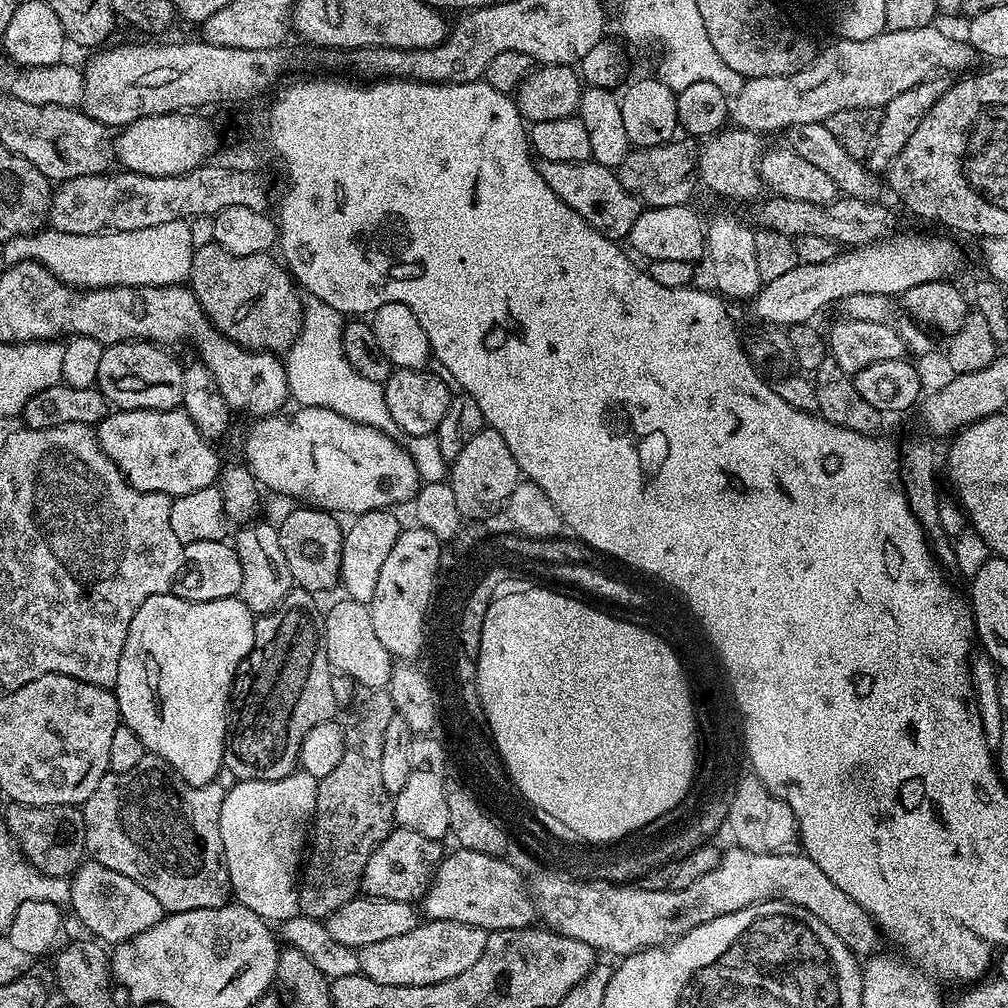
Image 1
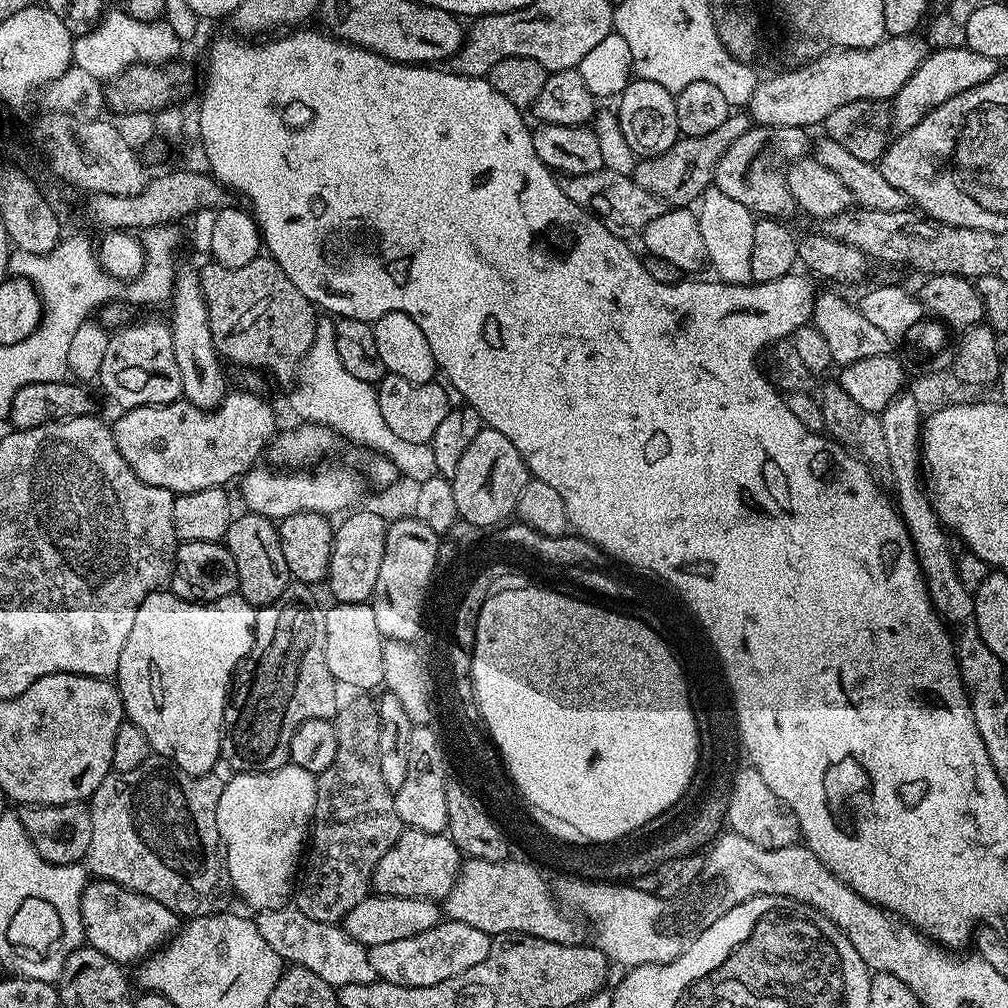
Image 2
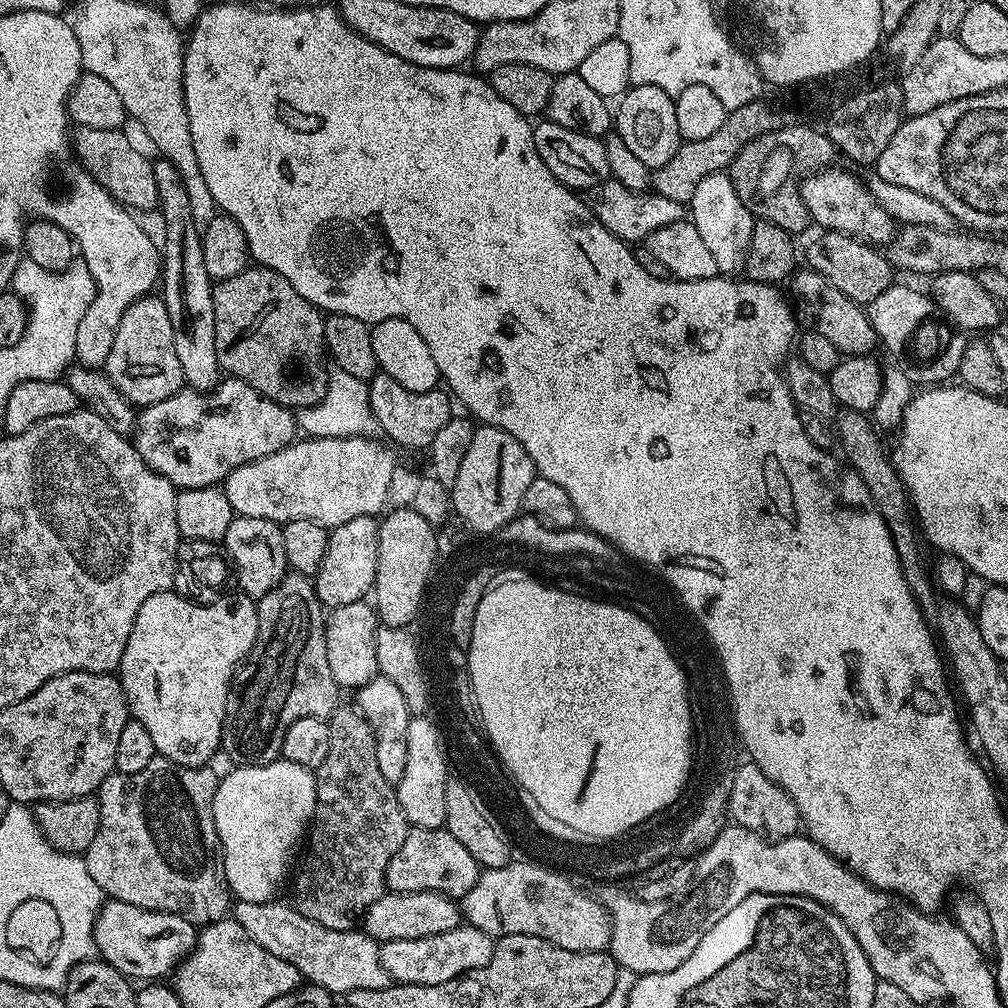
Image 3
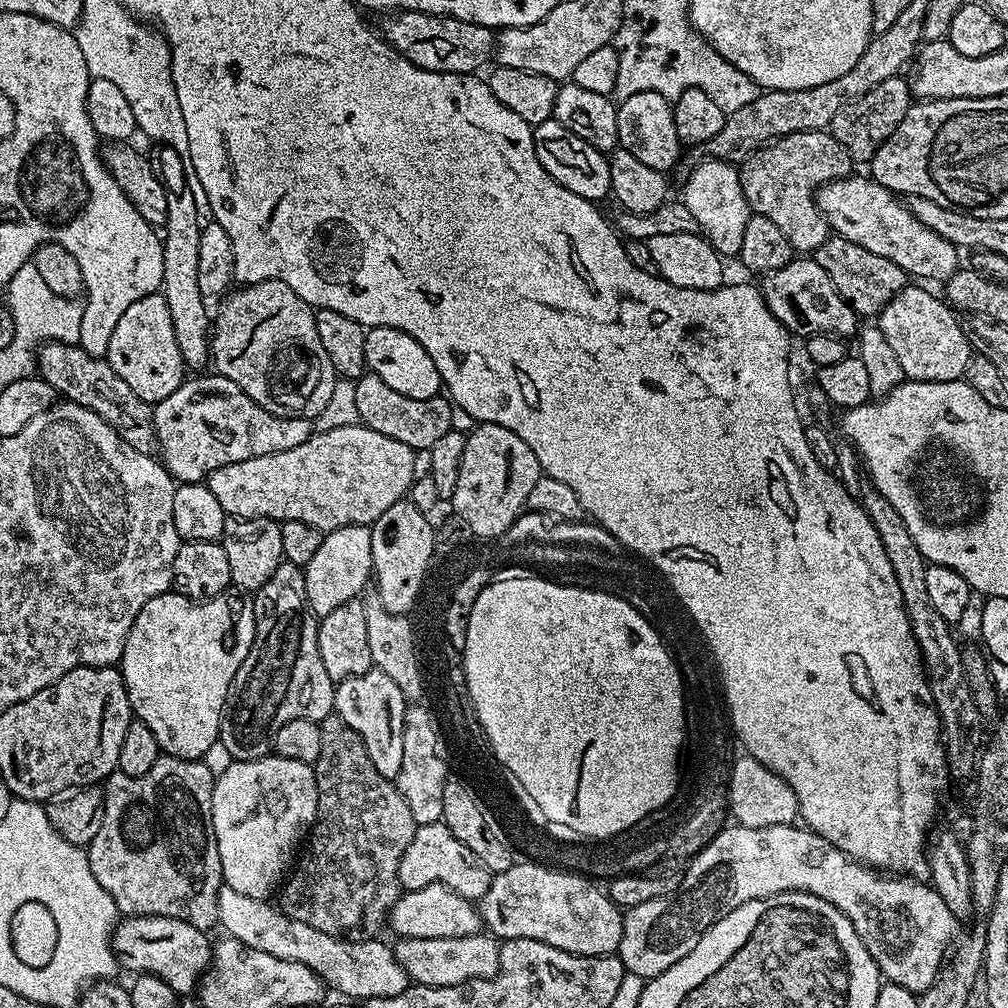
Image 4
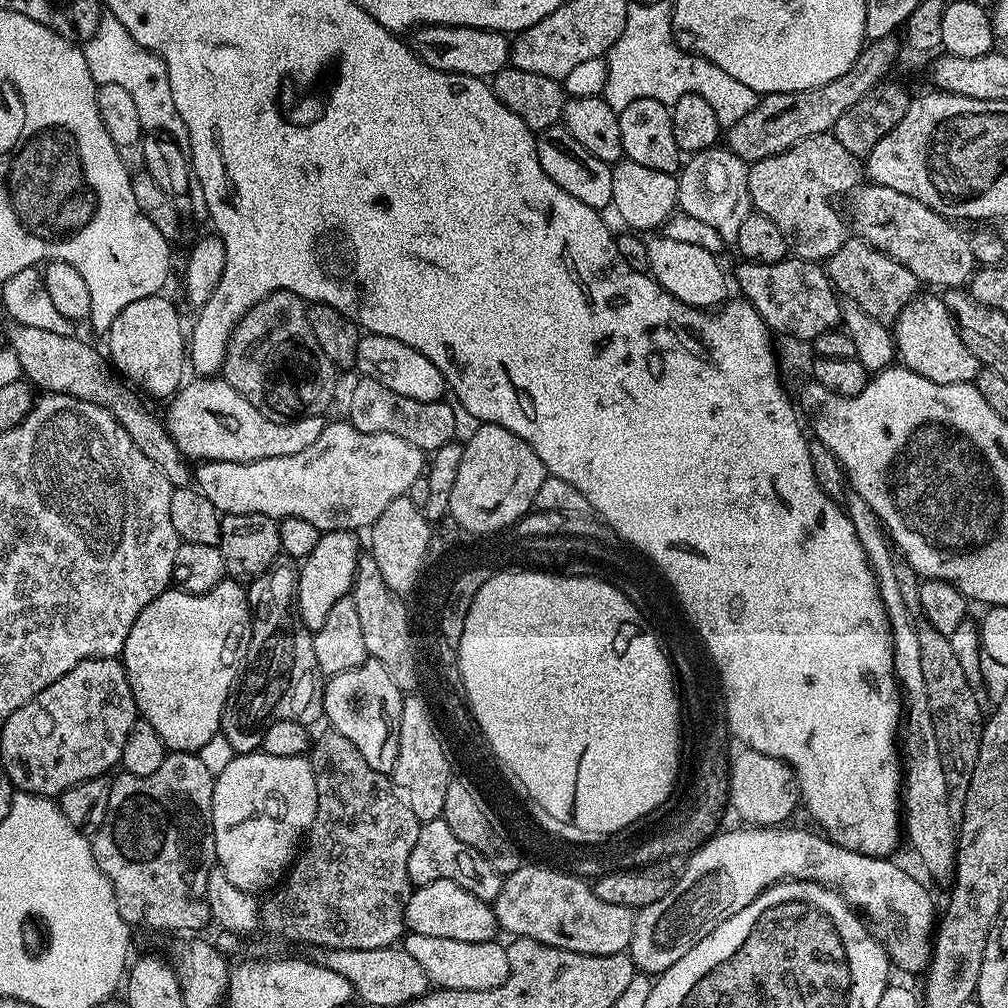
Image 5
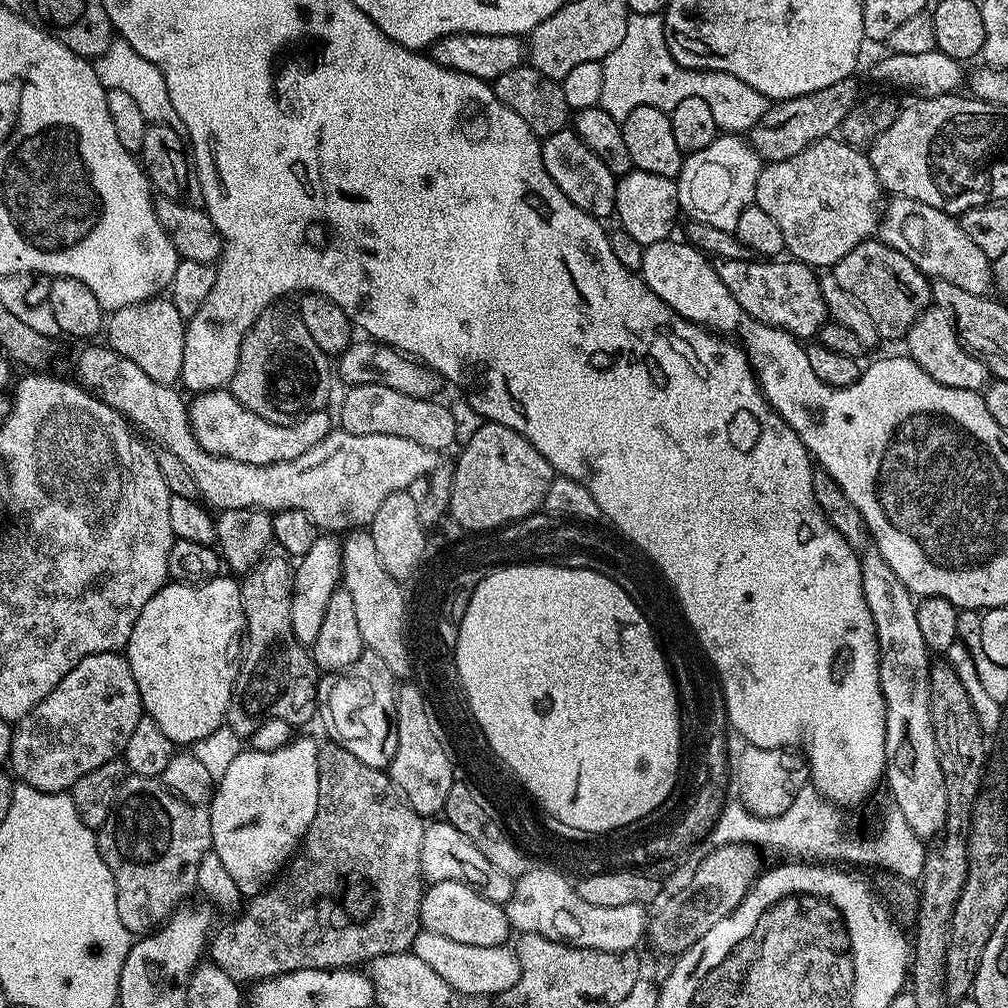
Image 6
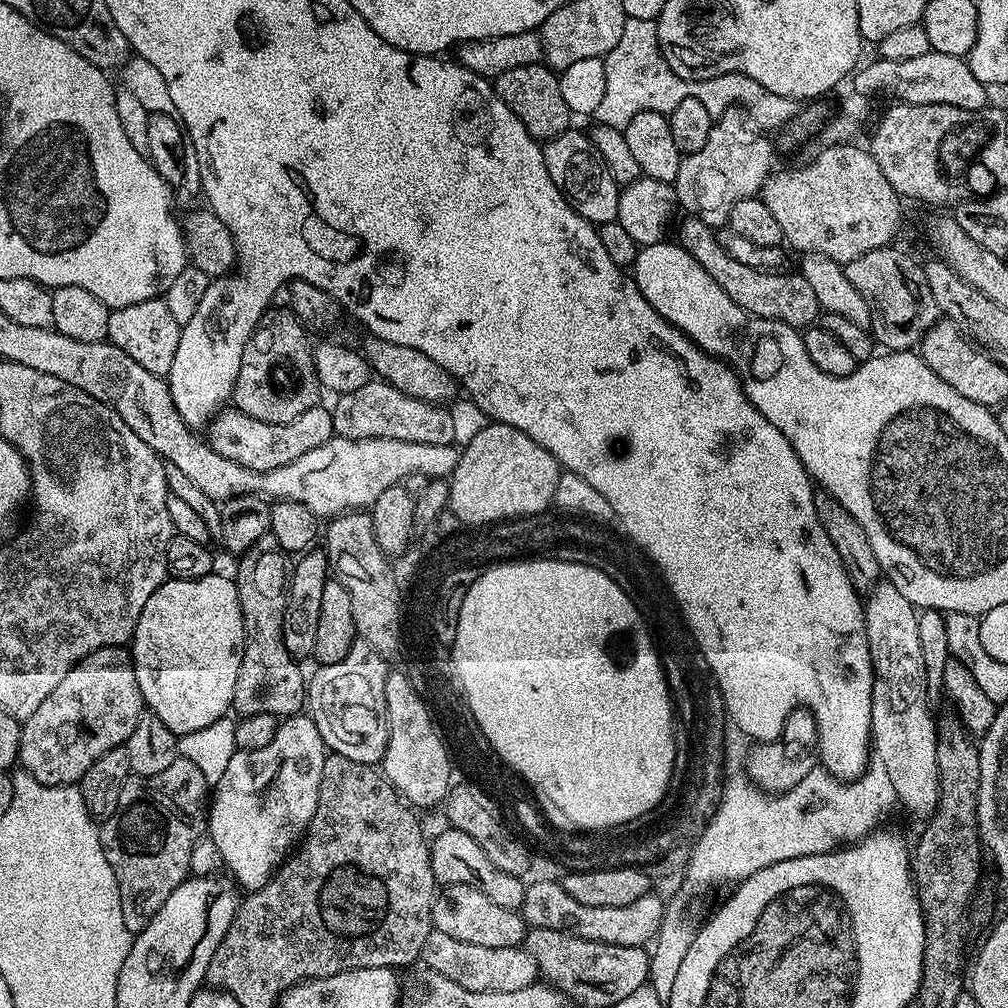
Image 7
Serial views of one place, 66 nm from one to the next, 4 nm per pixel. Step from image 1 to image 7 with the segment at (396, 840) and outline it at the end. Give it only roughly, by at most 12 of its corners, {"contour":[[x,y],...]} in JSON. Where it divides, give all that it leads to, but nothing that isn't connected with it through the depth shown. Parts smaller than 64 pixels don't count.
{"contour":[[445,827],[428,853],[437,885],[474,886],[518,910],[525,881],[486,858],[474,838]]}

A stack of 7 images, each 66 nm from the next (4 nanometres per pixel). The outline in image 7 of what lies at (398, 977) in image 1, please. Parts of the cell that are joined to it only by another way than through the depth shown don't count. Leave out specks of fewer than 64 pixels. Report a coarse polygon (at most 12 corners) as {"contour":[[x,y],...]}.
{"contour":[[435,930],[420,960],[466,990],[538,980],[523,947],[474,946]]}

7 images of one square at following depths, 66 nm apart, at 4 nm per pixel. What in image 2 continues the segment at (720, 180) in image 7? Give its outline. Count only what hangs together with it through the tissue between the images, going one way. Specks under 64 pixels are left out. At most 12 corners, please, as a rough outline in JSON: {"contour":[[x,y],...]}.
{"contour":[[709,186],[698,226],[715,279],[747,284],[757,217]]}

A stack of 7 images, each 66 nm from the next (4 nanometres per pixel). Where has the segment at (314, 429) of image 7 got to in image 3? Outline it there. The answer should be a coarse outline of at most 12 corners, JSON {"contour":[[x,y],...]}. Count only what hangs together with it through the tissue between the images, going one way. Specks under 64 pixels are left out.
{"contour":[[246,382],[147,405],[136,452],[177,490],[297,439]]}

